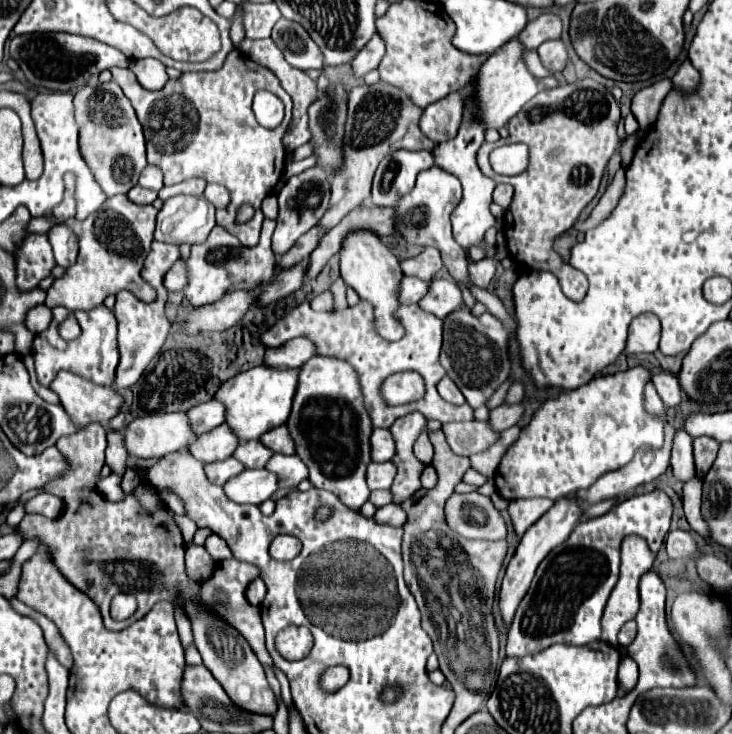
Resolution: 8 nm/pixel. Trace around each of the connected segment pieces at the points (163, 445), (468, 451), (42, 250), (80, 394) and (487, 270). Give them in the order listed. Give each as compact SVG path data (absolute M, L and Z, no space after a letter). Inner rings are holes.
M185 413L147 415L131 421L123 431L125 449L135 459L157 459L195 439Z
M463 421L463 423L445 423L443 433L447 443L457 455L473 455L475 451L483 451L491 439L495 439L495 431L489 429L485 421Z
M27 235L15 253L15 283L19 291L31 291L39 285L41 279L51 275L55 267L53 251L47 241L47 235Z
M61 371L51 383L51 389L59 395L63 409L67 411L75 427L85 427L87 423L107 423L119 413L123 397L113 387L95 385L83 381L79 375Z
M499 247L499 255L495 259L481 259L479 263L469 263L469 279L479 285L479 287L487 287L489 281L493 279L497 265L501 263L501 259L507 255L505 247Z

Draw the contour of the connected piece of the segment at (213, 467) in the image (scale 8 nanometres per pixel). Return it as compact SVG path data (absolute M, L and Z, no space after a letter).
M229 457L229 459L225 459L225 461L207 463L207 465L205 465L205 475L207 475L207 479L209 479L211 483L215 483L215 485L225 485L227 479L239 475L243 469L245 469L245 467L243 467L237 459Z

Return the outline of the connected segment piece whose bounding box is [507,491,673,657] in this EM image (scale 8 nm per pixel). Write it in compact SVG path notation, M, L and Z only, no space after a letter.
M651 491L645 495L635 495L631 499L621 501L611 511L607 511L601 517L589 519L579 523L567 541L557 545L537 567L537 573L533 577L533 583L523 597L515 619L509 627L507 637L507 657L525 657L527 653L539 653L549 645L555 643L567 643L567 645L587 645L591 641L597 641L601 637L601 615L605 609L605 603L609 599L609 593L613 591L617 577L619 577L619 547L625 535L641 535L649 545L663 545L665 535L669 533L673 505L665 491Z

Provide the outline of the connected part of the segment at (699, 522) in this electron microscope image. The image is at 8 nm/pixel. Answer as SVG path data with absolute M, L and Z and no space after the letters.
M693 477L683 483L683 509L693 531L701 537L709 537L709 529L701 517L701 479Z

